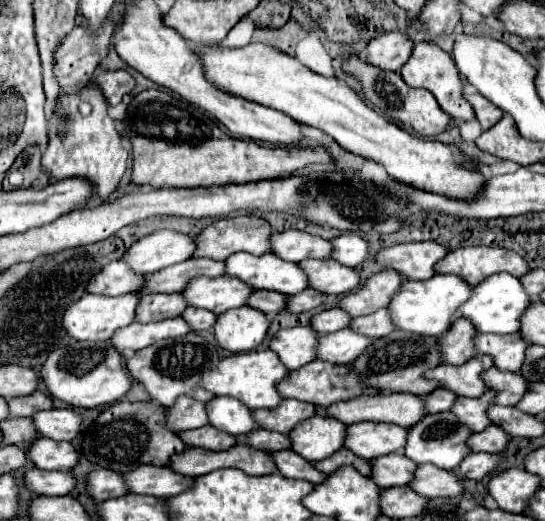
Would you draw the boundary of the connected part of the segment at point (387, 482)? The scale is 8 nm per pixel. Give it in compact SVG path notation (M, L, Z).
M386 454L384 458L372 458L372 482L380 488L392 488L392 486L404 486L412 480L412 474L416 470L416 464L410 458L404 458L402 454Z

